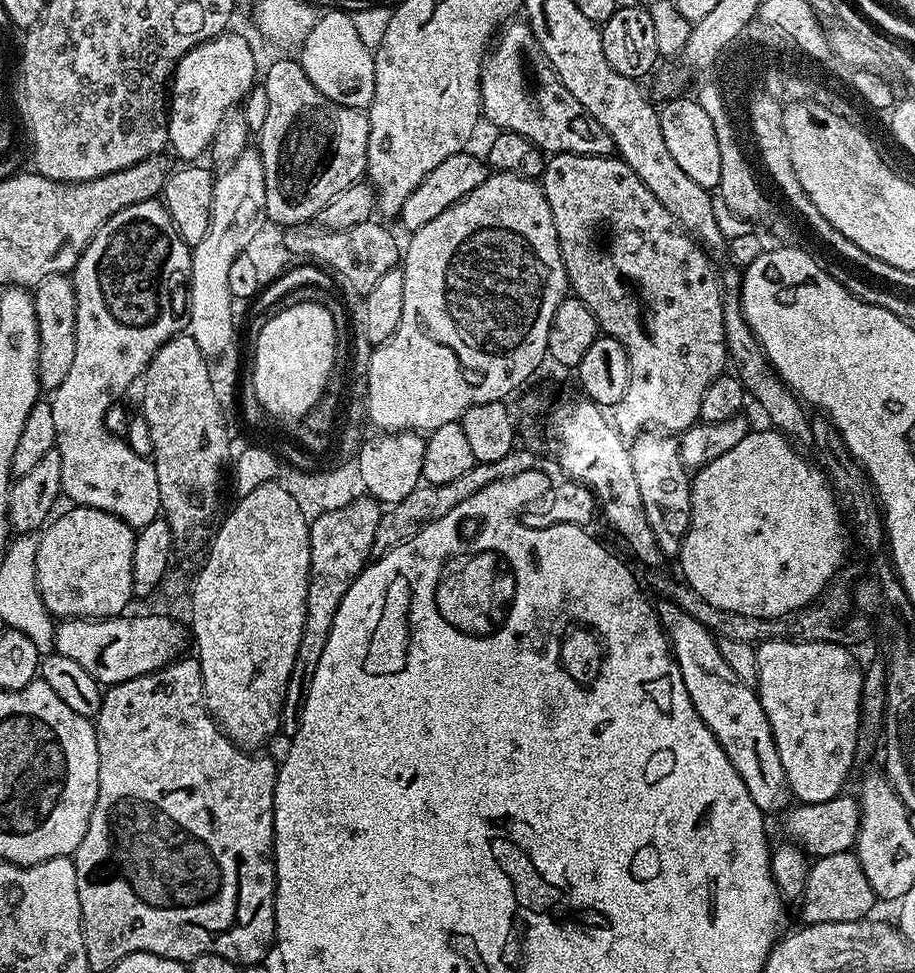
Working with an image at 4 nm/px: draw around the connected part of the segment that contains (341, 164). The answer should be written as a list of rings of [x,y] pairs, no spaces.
[[[299,59],[276,60],[268,68],[268,73],[263,73],[262,84],[264,80],[264,100],[268,105],[264,108],[264,121],[260,124],[260,145],[258,151],[262,158],[262,170],[266,174],[266,210],[268,211],[268,220],[271,223],[280,224],[279,226],[295,226],[297,224],[308,224],[312,219],[319,217],[322,206],[334,198],[334,194],[342,194],[346,186],[357,183],[365,175],[368,167],[368,118],[359,108],[347,108],[341,104],[336,104],[330,98],[323,96],[306,78],[306,70],[300,64]]]

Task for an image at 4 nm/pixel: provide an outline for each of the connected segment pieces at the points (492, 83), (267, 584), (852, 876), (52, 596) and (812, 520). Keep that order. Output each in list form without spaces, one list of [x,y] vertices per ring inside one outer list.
[[[509,22],[500,29],[491,45],[490,51],[484,57],[484,69],[480,72],[480,107],[483,119],[489,120],[498,129],[506,132],[517,132],[522,134],[534,146],[545,154],[555,154],[557,152],[569,152],[579,156],[611,156],[614,149],[610,134],[602,130],[602,126],[562,86],[562,78],[552,68],[552,63],[546,58],[538,38],[534,38],[532,28],[527,22]]]
[[[275,482],[258,486],[258,490],[250,490],[250,494],[239,497],[239,499],[235,502],[237,504],[233,506],[232,513],[230,513],[229,516],[221,522],[220,529],[216,532],[216,537],[214,537],[215,532],[211,537],[211,540],[213,540],[212,545],[208,548],[208,557],[205,558],[204,565],[201,566],[200,573],[196,576],[196,581],[194,581],[193,584],[191,581],[190,592],[192,588],[192,624],[190,623],[190,636],[194,641],[195,659],[200,661],[200,669],[202,670],[202,686],[204,687],[204,701],[208,707],[209,714],[215,718],[216,723],[220,725],[220,729],[223,730],[225,734],[227,734],[240,748],[245,750],[260,750],[263,749],[260,747],[262,747],[263,744],[275,734],[275,732],[279,733],[281,731],[282,725],[280,722],[280,712],[284,709],[286,686],[290,682],[290,674],[294,670],[294,662],[296,661],[296,655],[298,654],[298,646],[302,642],[302,630],[304,629],[304,623],[306,622],[306,594],[308,593],[308,579],[310,578],[310,534],[308,533],[310,521],[302,516],[302,513],[298,510],[298,505],[294,502],[294,499],[290,498],[290,495],[286,494],[285,490],[282,490],[282,487]]]
[[[855,851],[819,857],[808,869],[806,890],[799,905],[804,924],[822,922],[854,922],[869,915],[872,904],[877,903],[866,874],[862,874],[862,862],[858,862]]]
[[[69,507],[69,512],[64,512],[60,517],[57,515],[39,533],[40,545],[38,546],[38,558],[36,559],[36,577],[38,578],[38,590],[42,594],[42,602],[46,602],[46,610],[56,618],[87,618],[89,620],[104,620],[108,616],[118,616],[125,611],[124,608],[131,600],[134,600],[132,590],[132,571],[134,570],[134,542],[136,541],[137,529],[131,528],[122,518],[110,514],[106,510],[97,508]]]
[[[749,431],[748,436],[742,438],[742,442],[738,442],[738,446],[726,450],[722,458],[714,458],[714,462],[699,469],[691,477],[692,521],[688,533],[684,536],[678,557],[680,568],[684,571],[683,579],[694,590],[698,590],[698,594],[702,594],[702,598],[706,598],[710,606],[718,606],[718,610],[734,610],[734,614],[750,614],[754,618],[774,618],[787,612],[794,612],[798,608],[807,608],[837,579],[836,571],[839,570],[840,563],[848,552],[848,544],[850,548],[850,528],[837,504],[836,493],[833,492],[832,484],[825,475],[823,467],[819,463],[811,464],[802,453],[796,452],[800,451],[797,445],[783,432],[767,431]]]

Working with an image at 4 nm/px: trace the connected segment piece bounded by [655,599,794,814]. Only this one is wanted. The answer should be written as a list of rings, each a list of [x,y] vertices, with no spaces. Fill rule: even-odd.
[[[661,599],[659,603],[655,605],[656,616],[664,627],[664,633],[668,635],[668,642],[672,646],[672,657],[675,658],[678,670],[682,674],[682,682],[686,682],[686,694],[690,694],[690,702],[694,702],[694,710],[698,710],[702,722],[710,726],[718,746],[726,750],[726,758],[730,758],[730,766],[738,770],[738,778],[746,782],[746,790],[750,790],[750,798],[754,798],[754,806],[758,806],[765,814],[780,811],[783,813],[793,803],[794,797],[788,788],[786,770],[782,770],[782,758],[778,758],[778,746],[774,742],[774,734],[770,730],[766,710],[762,710],[762,702],[756,689],[746,686],[746,682],[742,682],[742,678],[738,678],[738,674],[734,674],[734,670],[730,670],[730,665],[722,659],[720,642],[715,632],[702,626],[698,618],[686,614],[686,610],[682,610],[671,600]]]

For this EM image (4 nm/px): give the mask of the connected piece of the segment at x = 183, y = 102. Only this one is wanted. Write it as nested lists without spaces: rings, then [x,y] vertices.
[[[232,30],[225,31],[223,36],[215,36],[212,40],[202,42],[198,46],[191,48],[186,55],[180,59],[176,64],[176,70],[172,73],[170,81],[170,99],[168,102],[168,142],[171,151],[176,151],[181,156],[181,161],[184,162],[196,162],[200,155],[207,153],[212,147],[212,139],[214,138],[215,131],[218,130],[218,126],[222,123],[222,118],[225,117],[226,113],[232,109],[235,109],[240,103],[239,100],[247,94],[252,88],[252,83],[258,80],[258,72],[256,76],[256,56],[252,53],[252,48],[248,45],[248,40],[244,36],[235,36]]]

